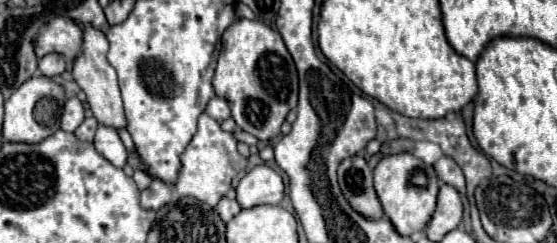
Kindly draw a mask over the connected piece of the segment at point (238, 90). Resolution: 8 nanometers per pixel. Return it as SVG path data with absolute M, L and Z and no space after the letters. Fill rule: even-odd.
M237 19L223 33L213 89L225 95L237 127L261 141L277 137L287 113L297 107L297 69L281 35L261 21Z

